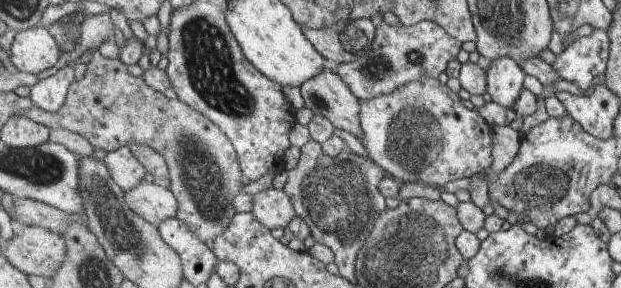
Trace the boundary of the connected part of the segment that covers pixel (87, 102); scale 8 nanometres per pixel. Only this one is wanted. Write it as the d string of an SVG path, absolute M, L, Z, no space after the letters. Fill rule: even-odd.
M98 48L90 50L85 76L73 82L66 98L73 118L85 120L85 130L75 130L95 150L115 151L135 142L149 144L161 153L170 168L171 189L179 202L178 217L189 226L191 232L207 246L214 248L215 240L230 229L237 216L233 200L242 193L239 158L229 136L210 118L191 108L181 100L169 99L165 94L147 84L146 79L133 77L121 58L101 56ZM93 114L93 120L89 120ZM131 136L131 143L129 142Z

